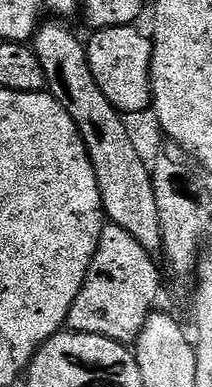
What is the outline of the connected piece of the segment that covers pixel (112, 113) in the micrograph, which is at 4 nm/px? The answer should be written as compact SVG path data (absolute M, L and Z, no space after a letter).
M43 23L35 31L32 47L36 58L40 58L40 66L44 66L46 87L50 95L55 96L62 103L64 110L68 110L72 122L76 122L76 126L80 130L82 141L90 155L92 170L96 170L96 182L100 186L100 198L105 219L121 230L126 230L128 234L132 234L132 238L146 252L161 253L160 214L156 210L156 194L152 190L151 169L142 161L142 156L138 153L138 148L134 145L134 140L130 137L125 122L122 121L125 120L123 113L114 108L112 102L108 102L108 98L104 98L104 90L100 90L100 86L92 74L87 45L83 41L82 44L78 41L78 36L72 29L61 28L58 24L45 24Z

